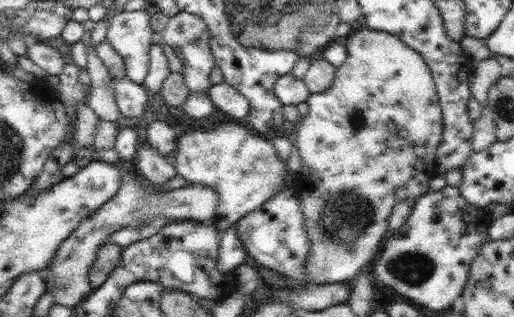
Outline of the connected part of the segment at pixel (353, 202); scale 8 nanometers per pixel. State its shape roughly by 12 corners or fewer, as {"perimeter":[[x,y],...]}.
{"perimeter":[[348,38],[306,99],[294,187],[313,284],[377,257],[439,176],[433,74]]}

